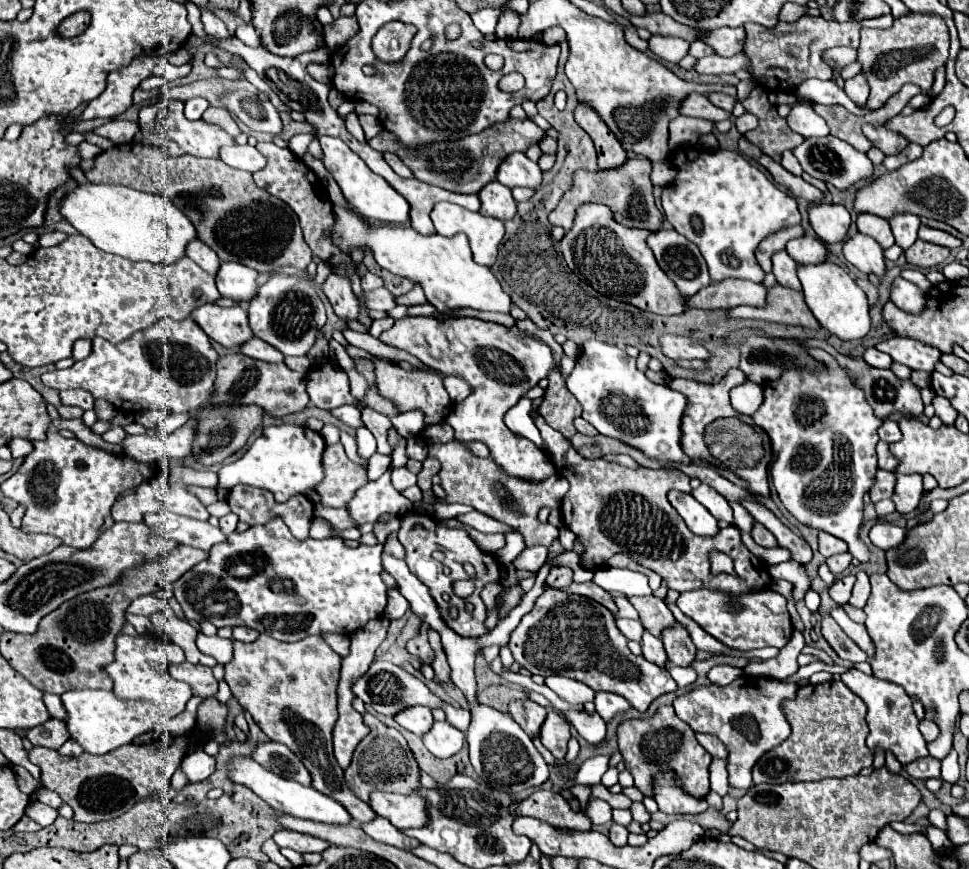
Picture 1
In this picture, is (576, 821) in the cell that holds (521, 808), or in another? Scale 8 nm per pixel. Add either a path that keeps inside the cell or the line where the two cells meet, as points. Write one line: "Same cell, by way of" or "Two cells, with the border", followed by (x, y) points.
Same cell, by way of (573, 822)

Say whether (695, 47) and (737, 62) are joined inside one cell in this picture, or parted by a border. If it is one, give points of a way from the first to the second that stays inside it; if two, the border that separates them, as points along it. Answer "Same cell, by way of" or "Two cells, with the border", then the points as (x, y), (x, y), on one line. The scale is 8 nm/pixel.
Two cells, with the border (698, 59), (703, 58), (704, 56), (710, 56), (710, 54), (715, 53)

